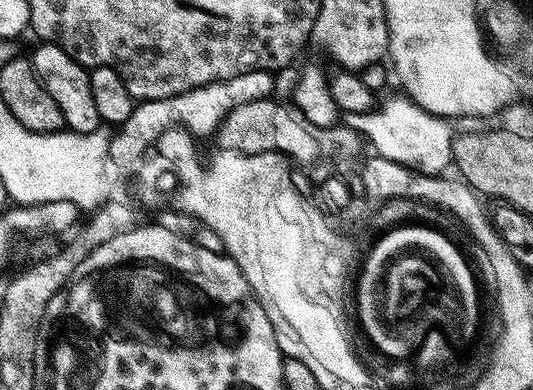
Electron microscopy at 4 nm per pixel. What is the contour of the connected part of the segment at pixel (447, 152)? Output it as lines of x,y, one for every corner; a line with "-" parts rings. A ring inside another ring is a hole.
399,97
384,104
382,102
379,108
374,108
370,113
345,115
345,126
361,134
367,143
369,140
379,157
420,174
441,175
453,159
454,132
449,128
449,121
437,118
407,97

